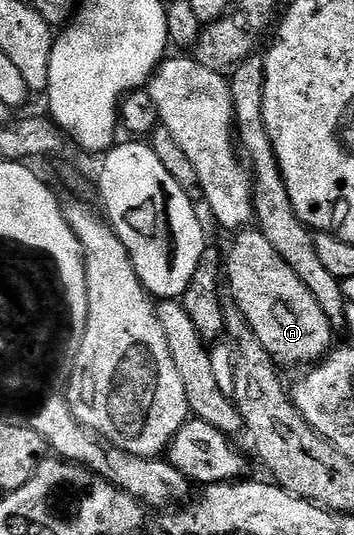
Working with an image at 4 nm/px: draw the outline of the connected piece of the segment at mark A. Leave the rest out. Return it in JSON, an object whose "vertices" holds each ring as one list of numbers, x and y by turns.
{"vertices":[[241,230,236,233,233,245,227,252,227,292,231,295,232,303,236,304,238,310,247,318,247,326,255,330,255,338,263,342,263,350,273,359,274,364,289,368,297,368,300,364,312,366,322,359,330,351,334,343,335,330,327,322,327,314,319,310,319,302,311,298,311,290,299,282,299,274,279,258,275,246,263,238,263,234,256,230]]}

